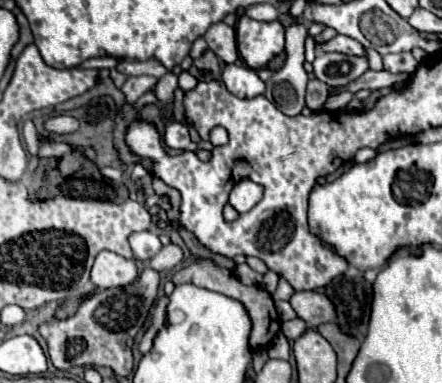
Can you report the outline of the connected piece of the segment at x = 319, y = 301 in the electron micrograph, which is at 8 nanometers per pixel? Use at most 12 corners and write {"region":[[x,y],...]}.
{"region":[[295,292],[289,300],[305,322],[333,322],[337,310],[321,292]]}

